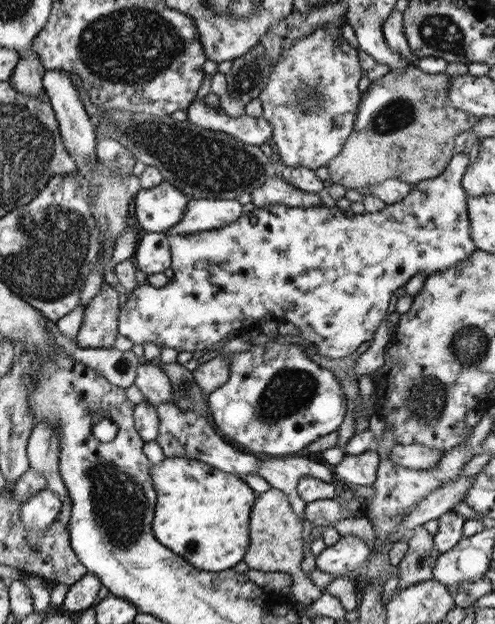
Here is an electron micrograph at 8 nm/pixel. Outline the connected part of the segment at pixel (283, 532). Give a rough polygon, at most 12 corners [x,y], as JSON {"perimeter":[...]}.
{"perimeter":[[281,490],[249,514],[249,570],[291,577],[291,596],[321,596],[300,568],[302,521]]}

